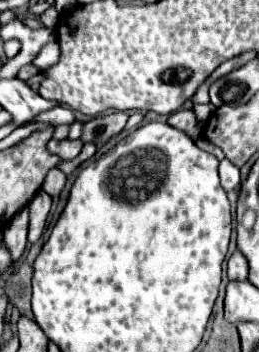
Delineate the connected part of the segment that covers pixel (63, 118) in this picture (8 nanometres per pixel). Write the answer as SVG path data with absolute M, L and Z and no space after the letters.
M55 107L55 109L39 115L39 119L35 119L35 121L49 121L53 125L71 125L75 121L75 117L73 117L73 113L69 109Z

